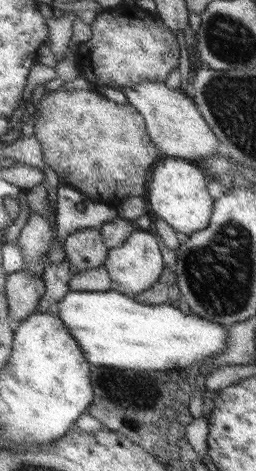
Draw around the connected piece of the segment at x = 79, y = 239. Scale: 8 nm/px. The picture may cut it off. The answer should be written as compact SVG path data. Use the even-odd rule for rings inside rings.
M83 228L71 233L65 239L64 251L73 269L80 272L104 266L109 256L103 234L97 228Z

